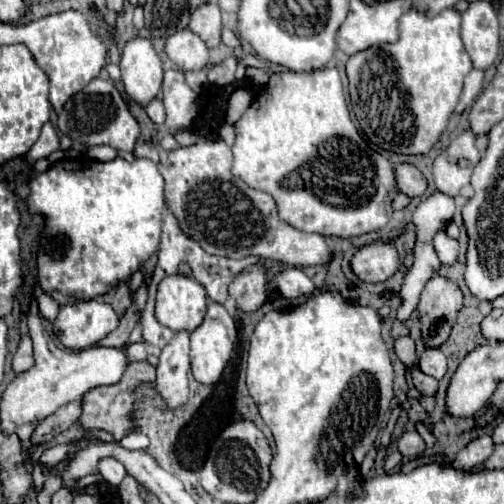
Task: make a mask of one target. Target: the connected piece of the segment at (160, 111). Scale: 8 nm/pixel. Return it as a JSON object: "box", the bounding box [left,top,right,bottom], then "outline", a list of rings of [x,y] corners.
{"box":[146,98,166,124],"outline":[[[154,98],[154,100],[150,100],[148,102],[148,106],[146,106],[146,114],[150,116],[150,120],[154,122],[154,124],[162,124],[164,122],[164,118],[166,118],[166,114],[164,114],[164,106],[162,106],[162,102],[158,100],[158,98]]]}

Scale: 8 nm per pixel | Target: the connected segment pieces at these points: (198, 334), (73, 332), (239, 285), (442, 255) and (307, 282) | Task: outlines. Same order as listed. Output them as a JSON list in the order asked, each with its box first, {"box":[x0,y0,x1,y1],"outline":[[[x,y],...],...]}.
[{"box":[190,302,238,384],"outline":[[[218,302],[208,304],[208,314],[204,322],[190,334],[190,358],[192,358],[192,374],[200,384],[216,384],[228,364],[234,344],[238,342],[238,330],[234,318],[226,312],[226,308]]]},{"box":[54,298,120,350],"outline":[[[102,298],[64,304],[54,320],[56,338],[70,350],[98,344],[120,326],[120,316]]]},{"box":[230,262,268,312],"outline":[[[264,262],[244,268],[230,286],[230,296],[244,312],[256,312],[268,300],[268,276]]]},{"box":[434,232,458,264],"outline":[[[438,232],[434,238],[434,248],[436,254],[440,258],[440,262],[444,264],[454,264],[456,262],[456,254],[458,254],[458,242],[450,236],[446,236],[446,232]]]},{"box":[272,268,316,298],"outline":[[[298,268],[292,270],[284,270],[280,274],[276,274],[272,288],[276,292],[280,292],[284,298],[298,298],[298,296],[306,296],[312,294],[316,290],[314,282]]]}]

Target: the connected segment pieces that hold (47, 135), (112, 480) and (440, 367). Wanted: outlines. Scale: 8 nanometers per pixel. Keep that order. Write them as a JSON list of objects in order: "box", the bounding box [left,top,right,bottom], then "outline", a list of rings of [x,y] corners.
[{"box":[26,122,62,162],"outline":[[[48,122],[44,128],[42,128],[42,134],[36,142],[36,146],[32,146],[32,150],[26,154],[26,158],[30,162],[36,162],[40,158],[48,158],[52,152],[56,150],[62,150],[60,148],[60,138],[58,138],[58,132],[54,130],[54,126]]]},{"box":[98,458,128,486],"outline":[[[106,458],[104,462],[100,462],[98,472],[100,472],[102,478],[104,478],[108,484],[112,484],[112,486],[118,486],[118,484],[128,476],[126,468],[124,468],[118,460],[114,460],[114,458],[110,458],[110,460]]]},{"box":[418,348,446,380],"outline":[[[424,348],[418,358],[418,366],[424,374],[440,380],[446,374],[446,356],[440,352],[440,348]]]}]

